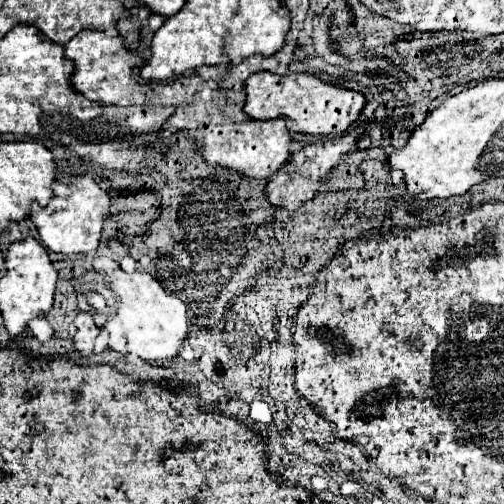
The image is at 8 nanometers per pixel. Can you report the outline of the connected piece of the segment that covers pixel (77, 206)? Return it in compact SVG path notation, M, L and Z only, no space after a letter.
M88 175L74 177L70 183L70 191L72 195L68 199L56 197L56 201L50 201L48 207L34 205L34 213L30 219L36 225L46 249L68 255L68 257L88 255L90 251L98 249L100 235L102 235L102 223L110 211L110 199Z

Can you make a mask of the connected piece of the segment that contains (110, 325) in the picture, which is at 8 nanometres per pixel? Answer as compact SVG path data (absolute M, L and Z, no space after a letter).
M90 257L90 261L86 259L76 259L74 261L74 289L78 295L78 309L84 313L94 313L94 323L98 325L98 329L106 329L110 335L108 341L108 349L116 351L118 355L136 355L148 363L164 363L174 359L184 341L188 339L188 319L186 319L186 305L176 297L176 295L168 295L160 283L148 275L148 273L124 273L120 269L120 265L108 257Z

